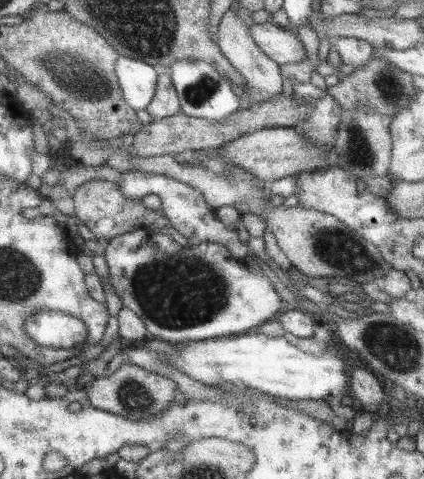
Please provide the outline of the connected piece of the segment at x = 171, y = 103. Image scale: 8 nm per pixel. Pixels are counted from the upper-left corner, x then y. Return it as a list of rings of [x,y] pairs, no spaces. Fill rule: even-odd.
[[[158,69],[156,88],[153,97],[147,104],[146,111],[153,119],[175,115],[179,111],[179,98],[173,90],[173,82],[167,70]]]

